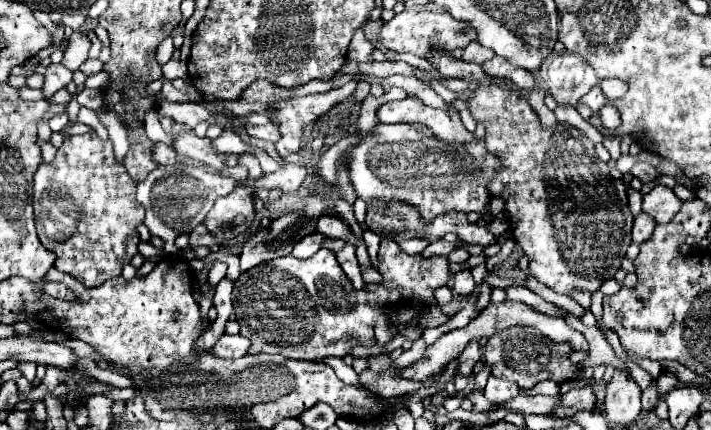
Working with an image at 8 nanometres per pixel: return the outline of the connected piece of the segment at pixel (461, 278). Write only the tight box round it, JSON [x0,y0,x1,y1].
[453,270,475,296]

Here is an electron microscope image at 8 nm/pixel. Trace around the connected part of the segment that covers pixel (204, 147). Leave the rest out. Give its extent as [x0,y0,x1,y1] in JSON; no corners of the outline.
[159,116,227,172]

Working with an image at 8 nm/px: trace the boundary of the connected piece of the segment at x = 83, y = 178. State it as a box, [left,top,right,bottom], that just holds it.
[33,134,145,288]

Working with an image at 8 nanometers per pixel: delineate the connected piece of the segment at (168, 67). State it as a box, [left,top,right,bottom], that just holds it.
[162,59,189,80]

